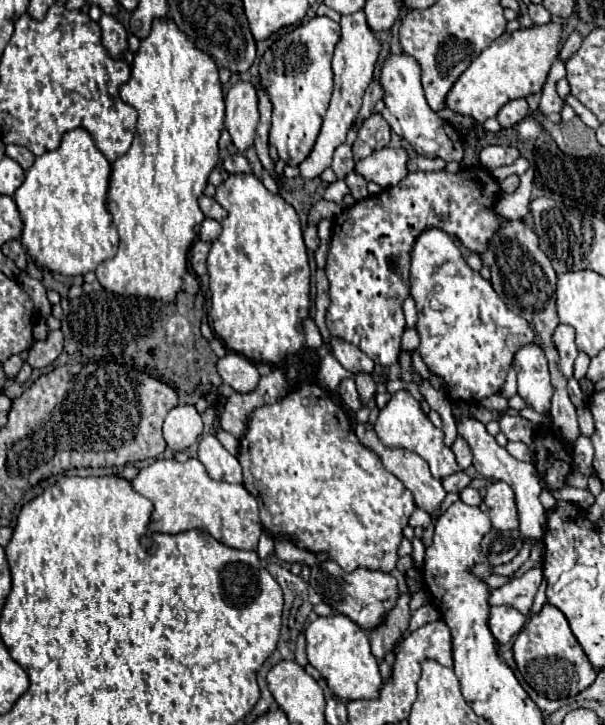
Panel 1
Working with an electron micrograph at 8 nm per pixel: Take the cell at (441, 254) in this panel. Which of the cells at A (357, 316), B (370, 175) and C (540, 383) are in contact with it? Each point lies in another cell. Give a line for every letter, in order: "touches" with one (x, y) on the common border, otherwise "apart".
A: touches (413, 246)
B: apart
C: touches (519, 349)

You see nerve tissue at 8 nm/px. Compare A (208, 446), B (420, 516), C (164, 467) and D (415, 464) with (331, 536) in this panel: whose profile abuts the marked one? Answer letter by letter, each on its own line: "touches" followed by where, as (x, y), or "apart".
A: touches (241, 468)
B: touches (411, 515)
C: touches (257, 505)
D: touches (385, 467)

